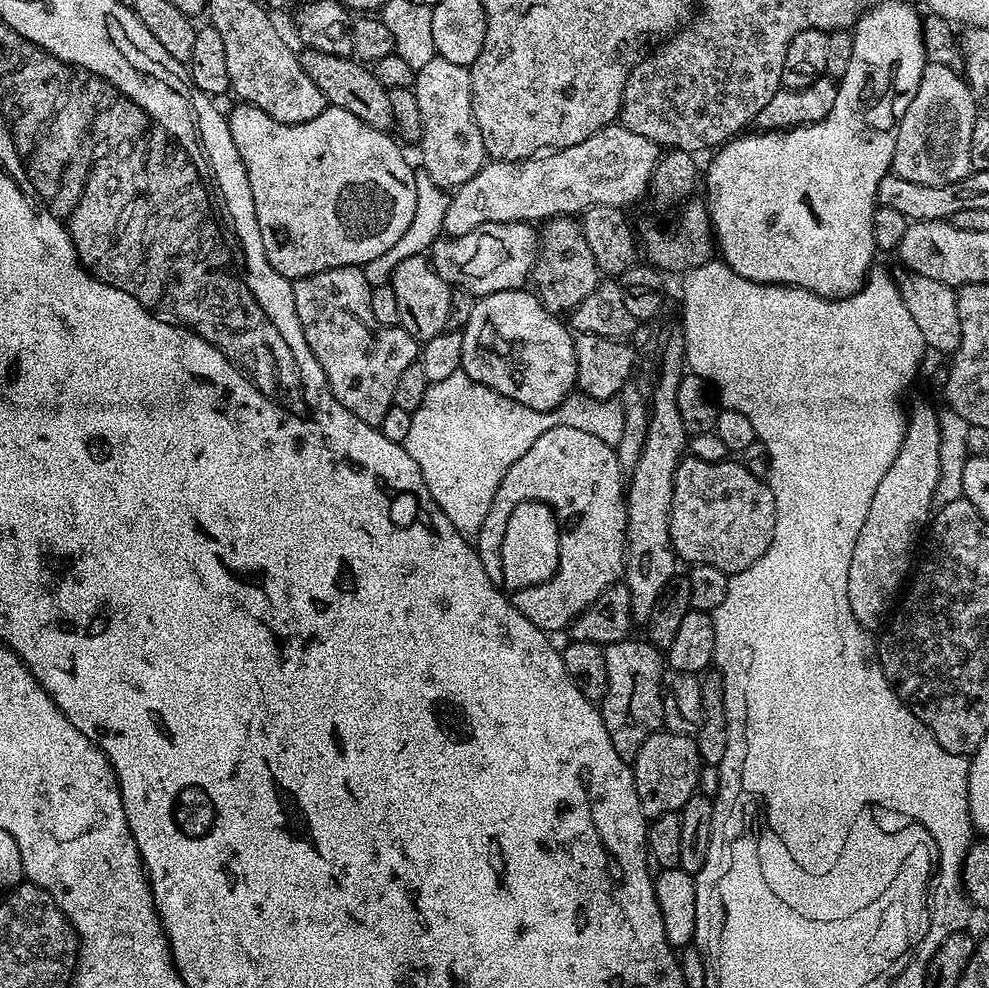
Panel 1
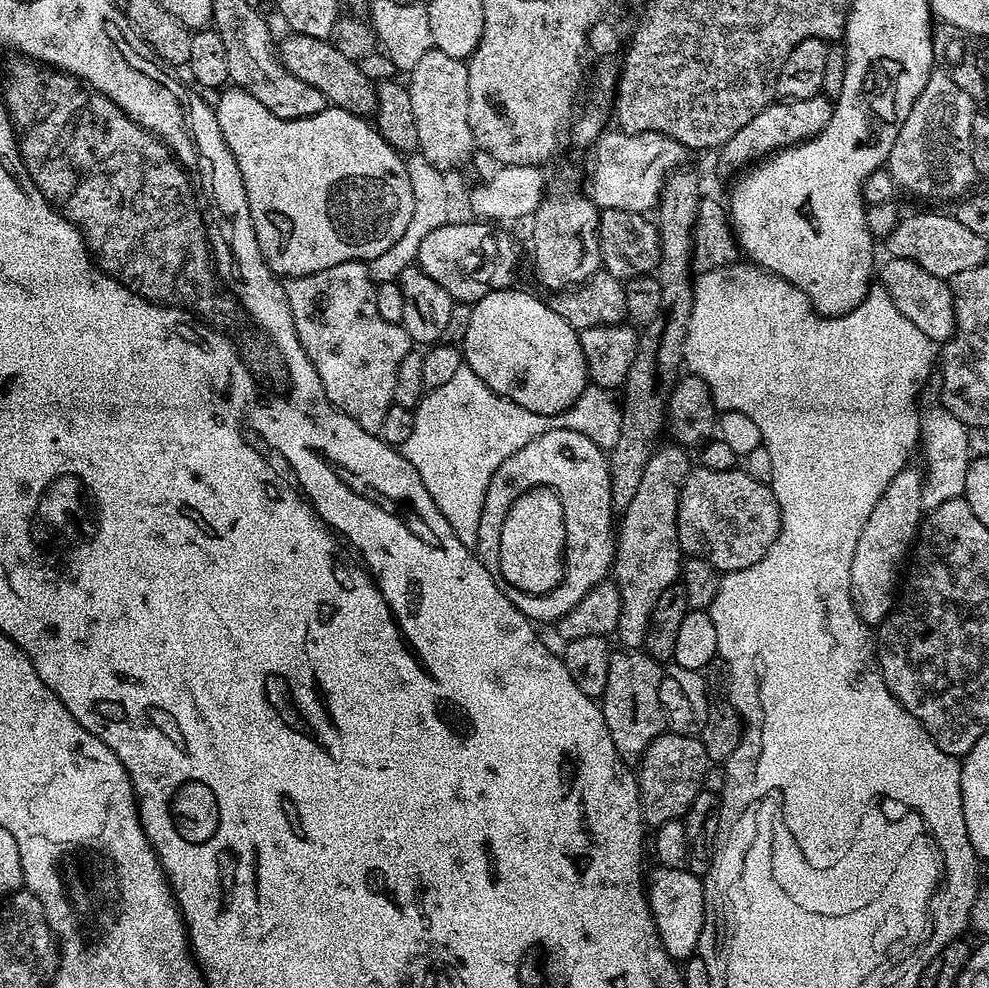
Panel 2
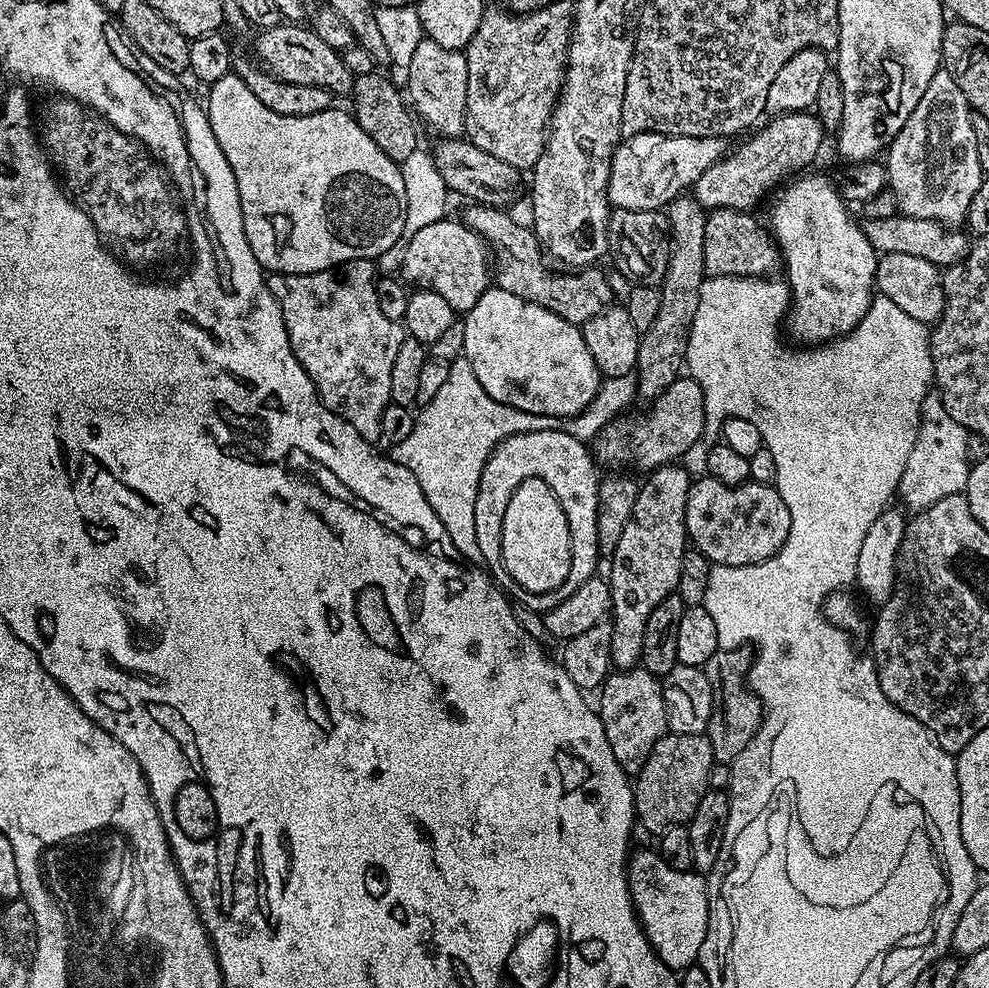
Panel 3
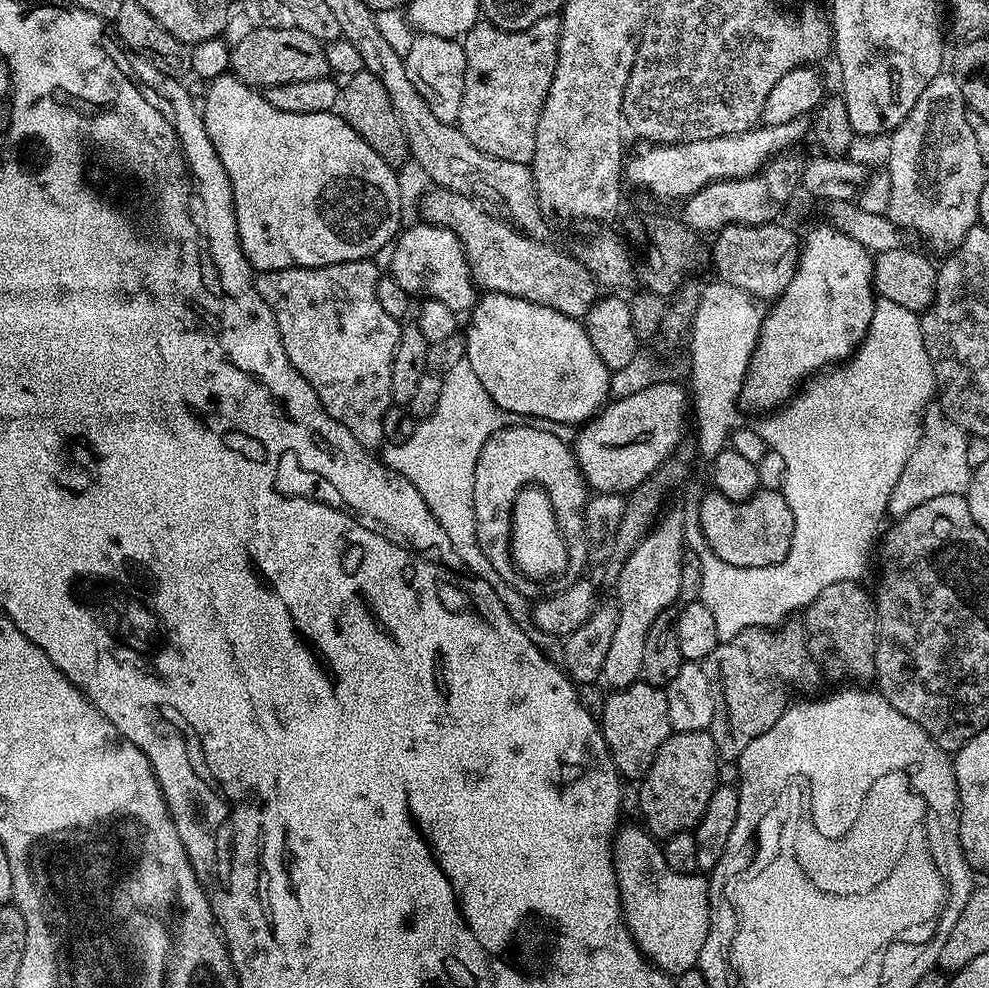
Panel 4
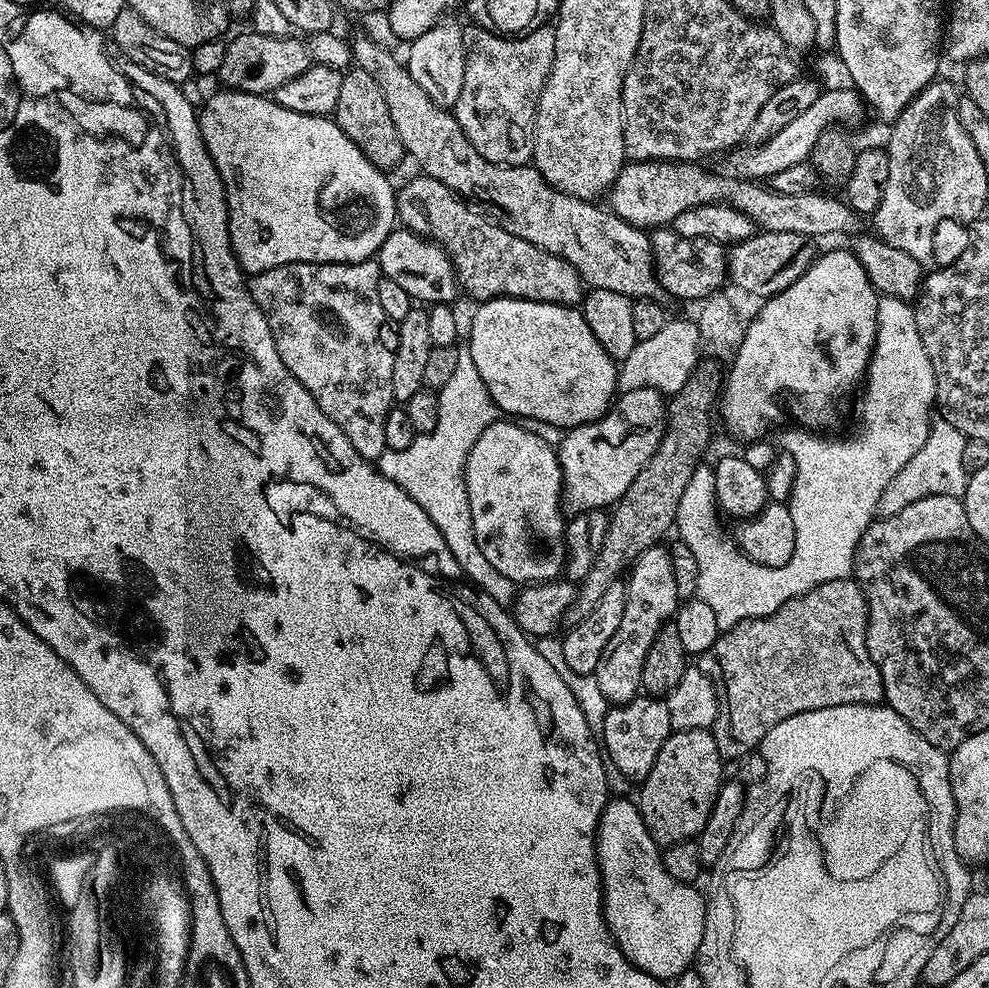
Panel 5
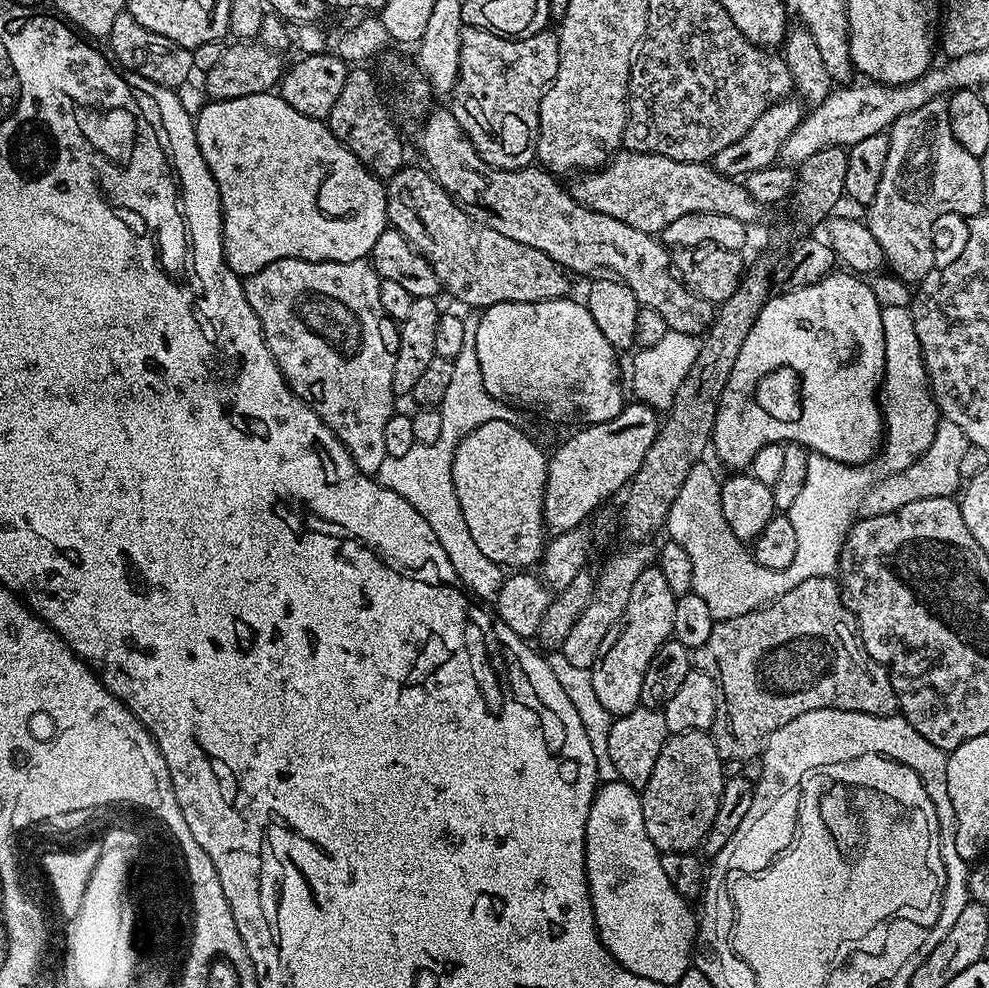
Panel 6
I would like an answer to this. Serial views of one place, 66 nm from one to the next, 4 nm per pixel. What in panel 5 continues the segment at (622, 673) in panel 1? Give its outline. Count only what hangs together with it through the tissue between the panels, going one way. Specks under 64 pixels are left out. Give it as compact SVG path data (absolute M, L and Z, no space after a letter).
M638 694L624 704L609 707L602 733L602 748L607 763L622 770L629 782L643 782L650 770L654 770L658 750L662 750L673 731L667 699Z

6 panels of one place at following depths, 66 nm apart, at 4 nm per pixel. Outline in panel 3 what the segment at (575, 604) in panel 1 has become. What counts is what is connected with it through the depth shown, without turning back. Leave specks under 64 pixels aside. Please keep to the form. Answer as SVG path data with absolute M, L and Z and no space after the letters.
M534 430L514 434L502 441L490 454L482 470L478 502L474 502L478 550L482 550L483 567L488 575L516 604L525 604L527 608L543 614L558 606L558 602L570 598L572 588L565 586L534 594L530 590L522 590L522 586L518 586L518 582L514 582L514 578L506 574L502 562L502 518L514 490L518 490L518 486L526 482L526 478L542 478L548 483L550 490L554 490L554 494L560 499L560 505L566 514L566 526L570 526L570 554L573 561L585 560L592 564L601 559L596 542L596 513L600 506L600 499L596 497L600 489L596 468L598 469L598 464L589 445L558 430Z

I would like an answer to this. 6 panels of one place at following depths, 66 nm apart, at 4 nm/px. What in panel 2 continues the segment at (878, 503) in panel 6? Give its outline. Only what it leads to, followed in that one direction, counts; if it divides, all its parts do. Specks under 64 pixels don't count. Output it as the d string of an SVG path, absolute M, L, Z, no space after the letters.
M933 370L931 374L926 378L926 382L920 388L920 395L918 397L918 411L920 413L920 438L922 441L922 452L924 448L924 464L922 463L922 475L924 477L924 504L927 505L929 509L937 508L942 502L947 500L959 500L964 495L966 490L966 470L968 469L968 462L970 459L970 453L968 451L968 428L963 422L958 418L954 418L954 414L950 414L950 410L945 408L944 400L940 397L942 394L942 374L938 370Z

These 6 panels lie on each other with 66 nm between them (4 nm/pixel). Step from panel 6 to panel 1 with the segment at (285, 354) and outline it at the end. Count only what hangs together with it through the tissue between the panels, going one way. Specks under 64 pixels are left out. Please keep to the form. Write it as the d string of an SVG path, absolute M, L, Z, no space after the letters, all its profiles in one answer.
M363 267L331 268L295 281L292 289L298 322L302 322L302 334L306 334L306 346L310 346L314 358L318 358L318 366L322 366L326 374L334 398L338 398L350 414L362 418L362 422L379 426L382 418L386 418L386 410L392 408L394 389L398 387L398 378L402 378L402 370L417 363L421 345L406 329L391 328L374 318L374 310L370 310L373 287L364 277Z

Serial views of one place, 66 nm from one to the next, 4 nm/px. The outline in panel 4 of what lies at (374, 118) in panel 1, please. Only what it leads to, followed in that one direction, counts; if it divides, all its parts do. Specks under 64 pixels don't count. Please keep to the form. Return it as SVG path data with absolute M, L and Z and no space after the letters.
M253 28L232 44L231 75L257 90L294 82L310 82L328 76L330 69L324 44L296 28Z

